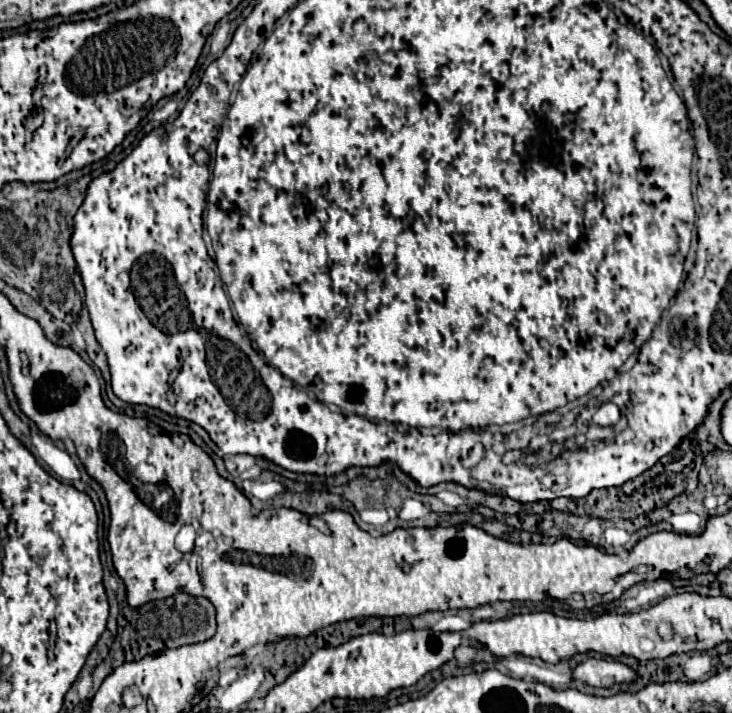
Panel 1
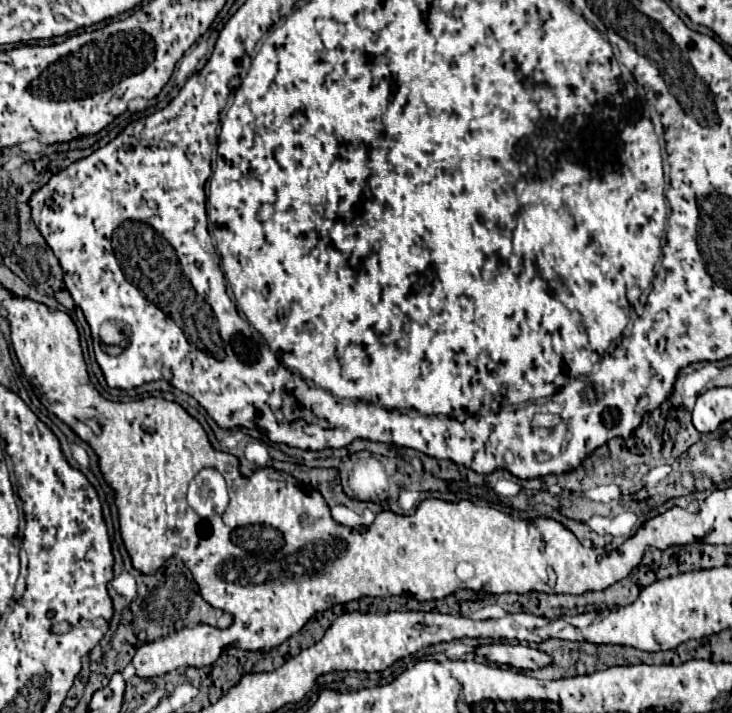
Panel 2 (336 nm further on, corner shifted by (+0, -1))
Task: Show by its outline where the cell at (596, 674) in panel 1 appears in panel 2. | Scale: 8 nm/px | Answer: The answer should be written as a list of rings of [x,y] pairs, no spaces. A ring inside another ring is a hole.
[[[492,643],[492,645],[480,645],[474,649],[478,657],[484,657],[488,661],[494,661],[498,665],[510,665],[516,669],[538,669],[548,665],[548,655],[540,653],[534,647],[528,645],[504,645],[504,643]]]

